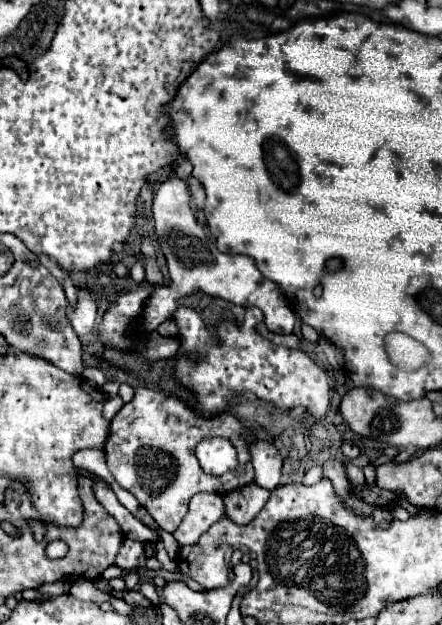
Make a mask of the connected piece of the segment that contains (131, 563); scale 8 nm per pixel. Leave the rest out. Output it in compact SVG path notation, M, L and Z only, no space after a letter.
M125 539L123 545L121 545L121 551L119 551L117 559L115 559L115 565L125 569L125 571L131 571L131 569L137 567L137 559L139 559L141 553L143 553L143 543Z

